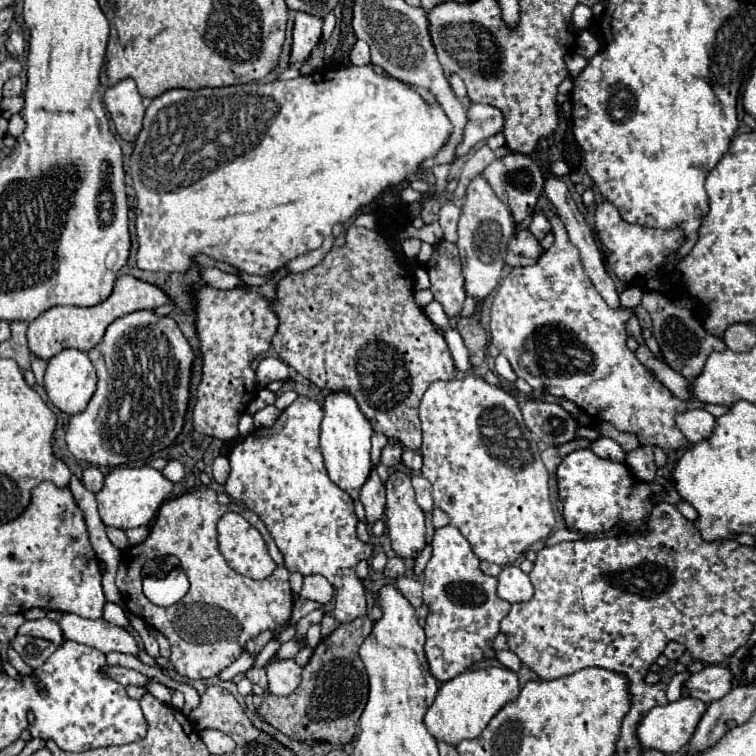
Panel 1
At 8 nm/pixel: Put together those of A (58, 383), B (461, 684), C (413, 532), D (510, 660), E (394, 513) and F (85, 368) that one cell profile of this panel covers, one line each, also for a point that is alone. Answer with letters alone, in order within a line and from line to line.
A F
B
C E
D

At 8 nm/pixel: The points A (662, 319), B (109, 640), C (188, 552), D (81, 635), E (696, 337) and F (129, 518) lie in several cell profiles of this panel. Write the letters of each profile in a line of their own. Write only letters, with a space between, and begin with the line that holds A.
A E
B D
C
F

